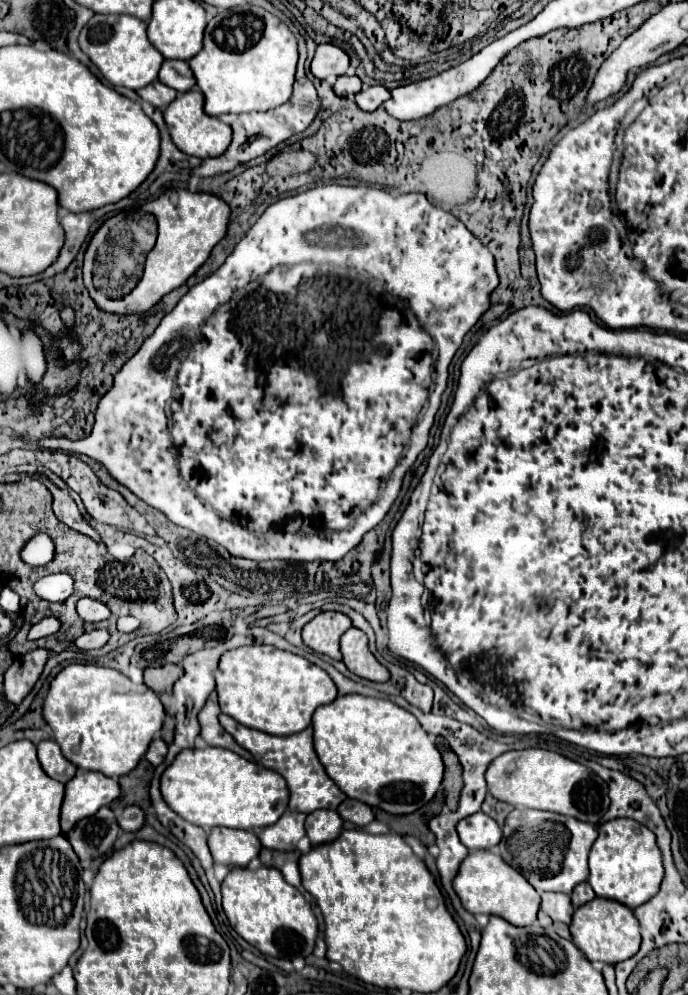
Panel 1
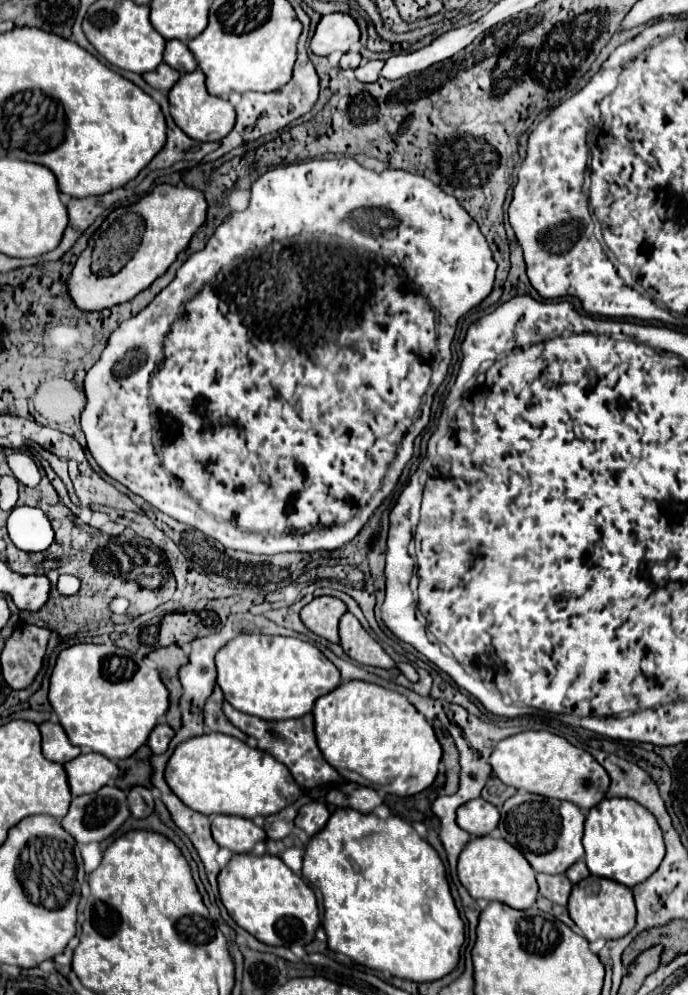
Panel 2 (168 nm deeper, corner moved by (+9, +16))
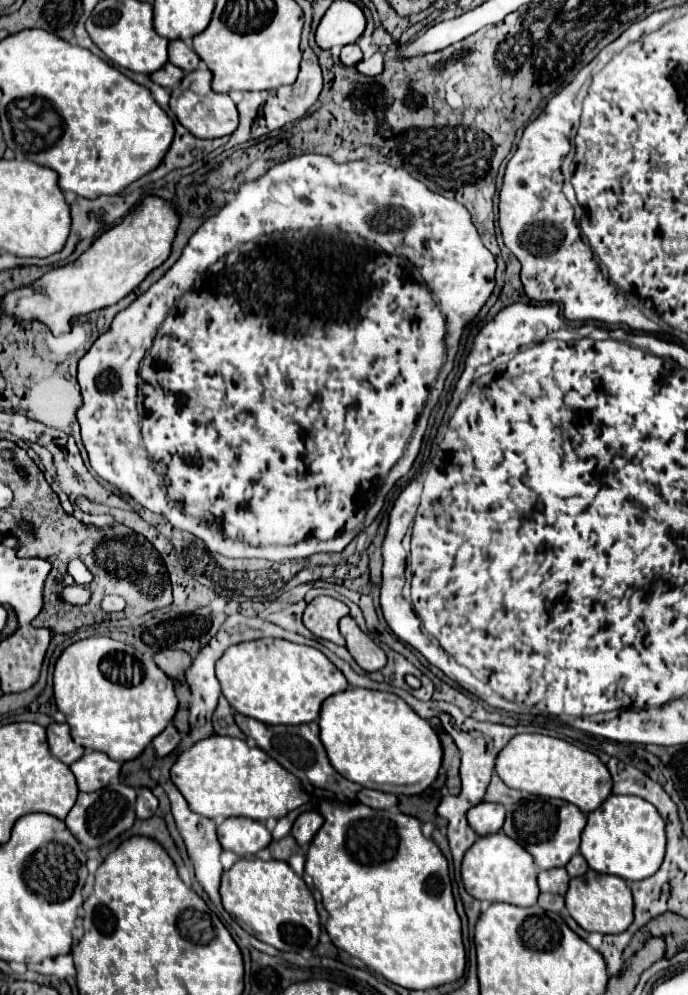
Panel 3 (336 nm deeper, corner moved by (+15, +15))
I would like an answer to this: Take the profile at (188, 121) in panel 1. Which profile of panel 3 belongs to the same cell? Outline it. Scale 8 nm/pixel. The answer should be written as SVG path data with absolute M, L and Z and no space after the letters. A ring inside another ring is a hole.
M203 65L199 69L195 69L193 73L185 75L181 85L177 89L173 89L169 107L175 113L175 117L179 119L179 123L199 139L225 137L237 129L239 113L235 109L235 103L231 101L229 95L219 95L219 93L211 91L211 71Z

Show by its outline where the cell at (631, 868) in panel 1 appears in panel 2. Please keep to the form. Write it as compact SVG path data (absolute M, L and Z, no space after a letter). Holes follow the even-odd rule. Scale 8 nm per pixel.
M605 798L585 820L585 864L591 874L621 882L629 888L647 880L665 856L663 832L657 818L631 798Z

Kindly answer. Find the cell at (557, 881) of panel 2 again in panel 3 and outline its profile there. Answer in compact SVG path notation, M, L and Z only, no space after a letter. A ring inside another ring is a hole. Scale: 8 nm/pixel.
M549 869L549 871L539 871L537 877L539 889L543 893L555 893L555 895L565 895L569 887L569 875L565 869Z

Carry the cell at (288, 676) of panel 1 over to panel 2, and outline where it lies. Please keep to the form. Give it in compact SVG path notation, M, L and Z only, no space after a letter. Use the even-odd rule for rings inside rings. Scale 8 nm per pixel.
M241 634L225 644L217 656L217 684L225 700L251 716L263 720L289 720L309 714L315 700L341 684L341 674L319 648L299 638Z

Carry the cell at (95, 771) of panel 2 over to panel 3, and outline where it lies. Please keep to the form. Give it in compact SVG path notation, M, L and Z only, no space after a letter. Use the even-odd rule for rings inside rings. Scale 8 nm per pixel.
M87 751L81 759L69 765L77 779L77 787L83 793L97 791L109 783L111 777L119 775L121 763L109 759L105 753L99 751Z

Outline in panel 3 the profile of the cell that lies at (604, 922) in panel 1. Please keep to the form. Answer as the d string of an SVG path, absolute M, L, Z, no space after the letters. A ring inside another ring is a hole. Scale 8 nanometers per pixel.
M587 871L583 877L575 877L565 893L565 907L569 915L585 931L597 933L623 933L633 923L633 897L627 883L615 875L601 875L597 871Z

